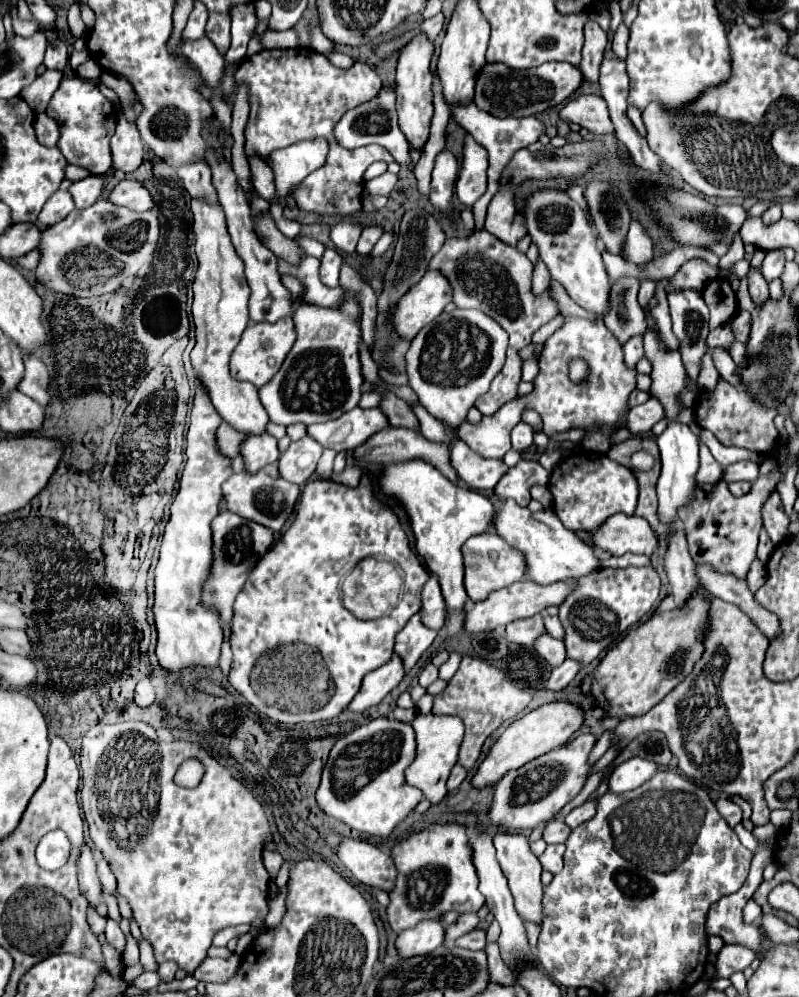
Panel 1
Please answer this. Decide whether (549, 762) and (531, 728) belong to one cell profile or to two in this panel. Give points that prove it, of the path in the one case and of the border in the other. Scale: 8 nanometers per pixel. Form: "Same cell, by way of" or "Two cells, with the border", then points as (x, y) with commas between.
Two cells, with the border (521, 767), (532, 761), (532, 759), (537, 759), (540, 755), (548, 753), (548, 751), (556, 747), (561, 747), (569, 740)

